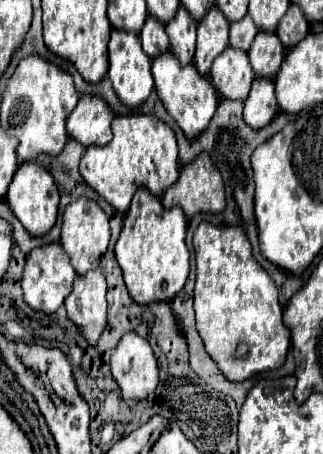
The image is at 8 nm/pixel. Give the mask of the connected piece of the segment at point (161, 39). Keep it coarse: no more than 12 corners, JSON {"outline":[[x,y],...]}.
{"outline":[[152,16],[140,32],[150,58],[170,50],[164,24]]}

